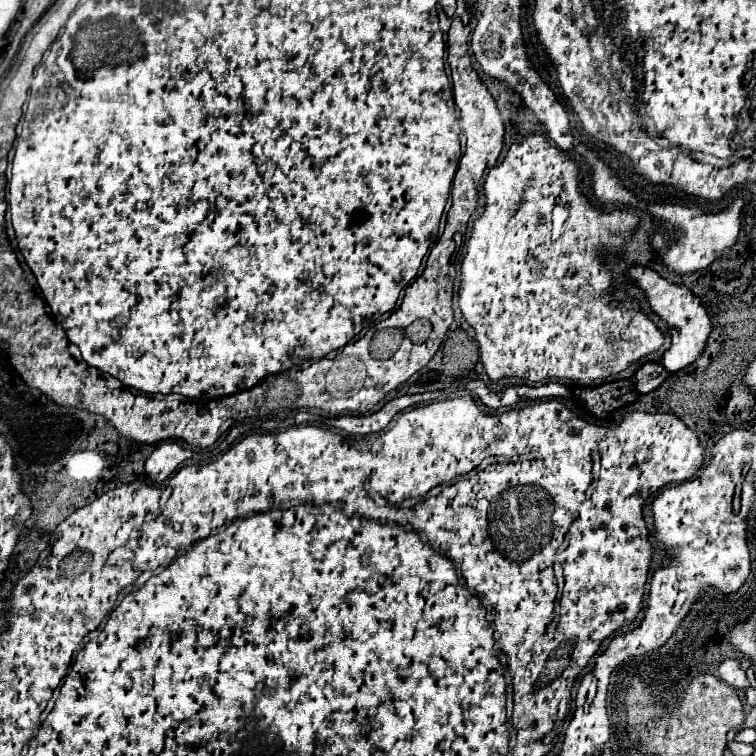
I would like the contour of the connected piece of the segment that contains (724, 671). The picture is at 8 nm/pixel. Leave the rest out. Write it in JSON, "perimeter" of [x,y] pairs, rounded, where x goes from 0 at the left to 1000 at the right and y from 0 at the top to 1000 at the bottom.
{"perimeter":[[[967,872],[956,874],[951,882],[951,898],[978,914],[985,914],[991,909],[991,898],[988,898],[985,888],[980,885],[978,874],[967,874]]]}

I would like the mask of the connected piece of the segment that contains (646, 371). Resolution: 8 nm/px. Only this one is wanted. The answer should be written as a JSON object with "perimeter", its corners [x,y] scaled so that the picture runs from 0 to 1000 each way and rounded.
{"perimeter":[[[853,480],[843,493],[840,493],[840,509],[848,522],[866,517],[880,501],[885,499],[885,491],[874,485],[874,480]]]}

